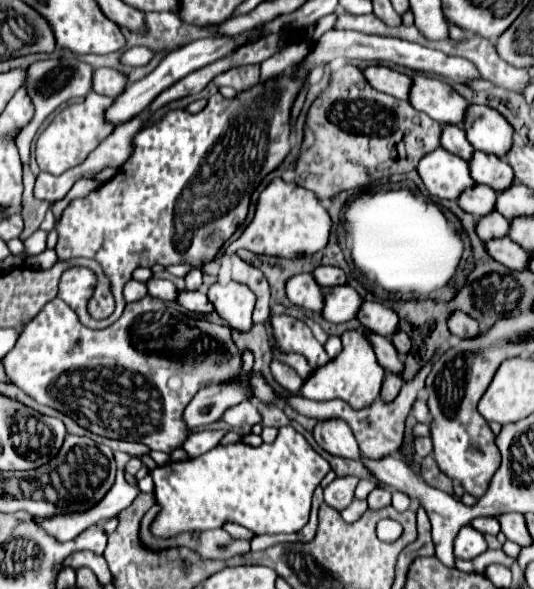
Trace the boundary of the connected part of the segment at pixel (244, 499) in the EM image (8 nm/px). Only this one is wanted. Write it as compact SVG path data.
M282 427L274 443L262 443L260 447L250 447L242 441L230 445L218 445L212 451L186 461L170 461L152 471L154 495L162 511L152 523L150 531L158 537L172 537L182 531L206 531L218 529L226 521L236 521L256 535L262 533L298 533L304 523L308 523L310 501L314 489L320 485L330 465L320 457L310 443L294 427Z

